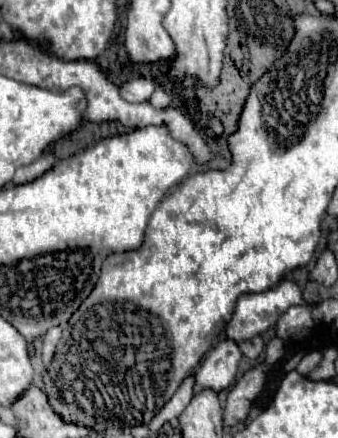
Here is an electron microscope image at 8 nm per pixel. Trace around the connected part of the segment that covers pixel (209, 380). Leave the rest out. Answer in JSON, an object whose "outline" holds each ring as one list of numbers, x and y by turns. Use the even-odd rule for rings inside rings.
{"outline":[[230,339,220,341,200,363,200,367,194,371,194,395,204,391,204,389,212,389,216,393,220,393,222,389,230,387,236,371,238,371,238,363,242,359,242,353,238,349,238,345]]}

